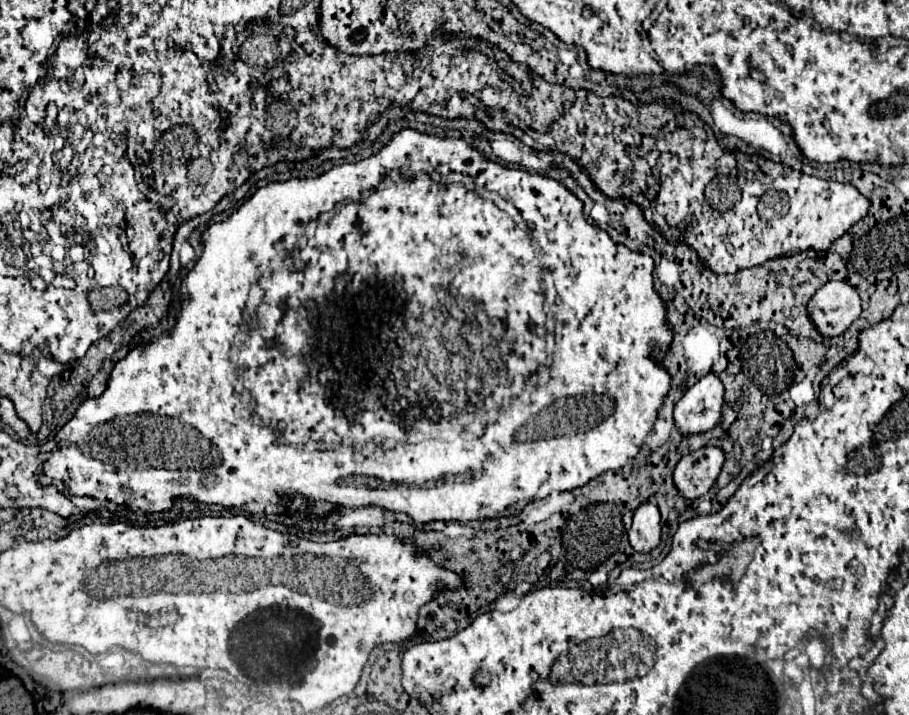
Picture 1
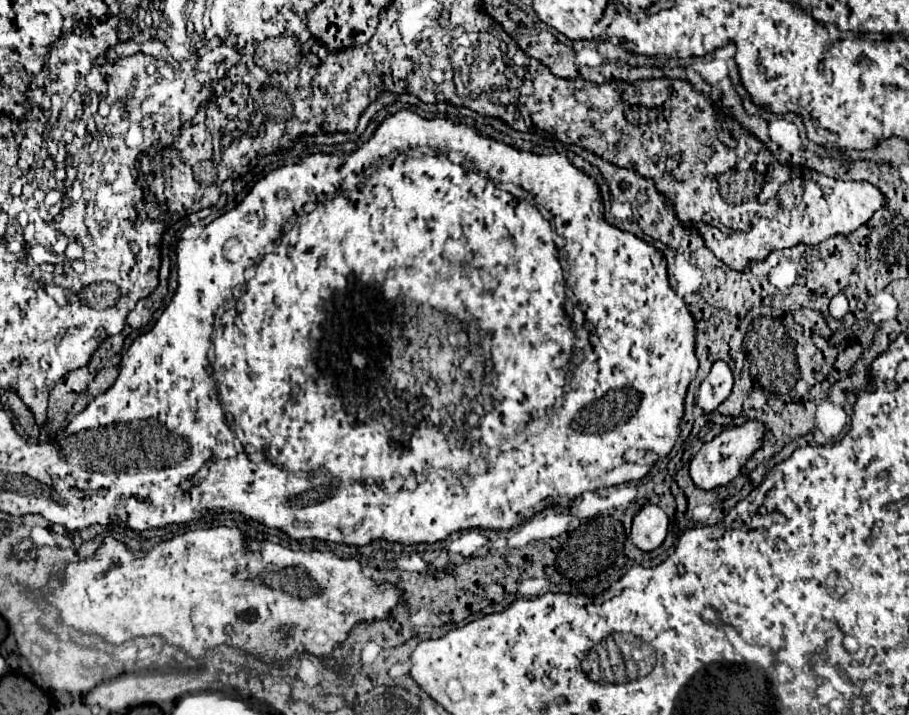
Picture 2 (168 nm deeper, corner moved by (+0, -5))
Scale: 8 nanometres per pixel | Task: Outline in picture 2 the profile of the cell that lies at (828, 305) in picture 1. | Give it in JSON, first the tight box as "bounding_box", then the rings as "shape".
{"bounding_box":[829,294,849,318],"shape":[[[843,294],[835,296],[831,302],[829,302],[829,312],[833,318],[843,318],[847,312],[849,312],[849,306],[847,306],[847,298]]]}

